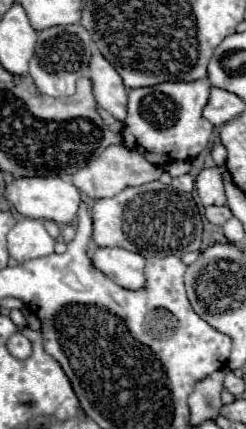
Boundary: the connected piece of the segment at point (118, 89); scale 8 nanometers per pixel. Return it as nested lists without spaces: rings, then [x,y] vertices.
[[[94,54],[90,60],[90,80],[98,106],[108,110],[114,118],[124,120],[128,92],[114,66],[102,54]]]

